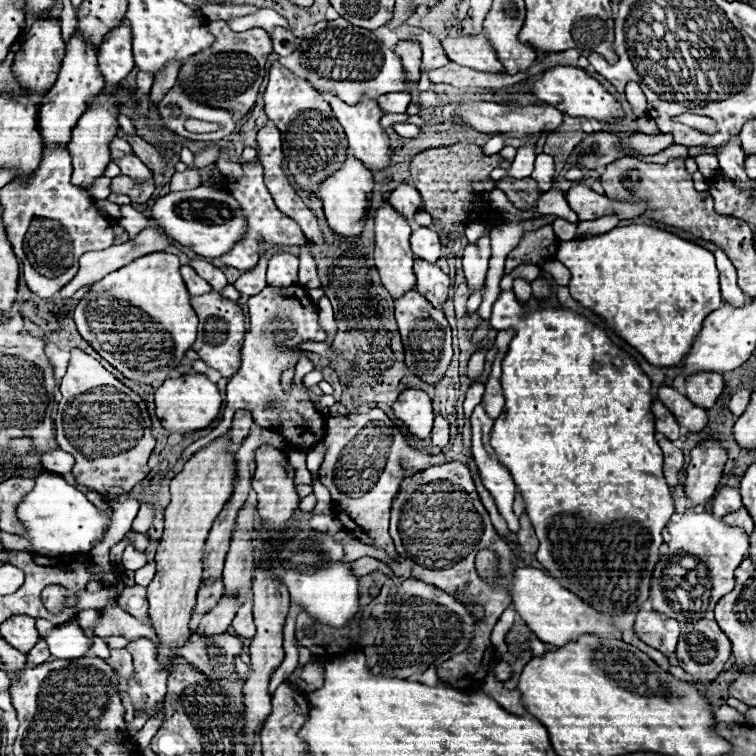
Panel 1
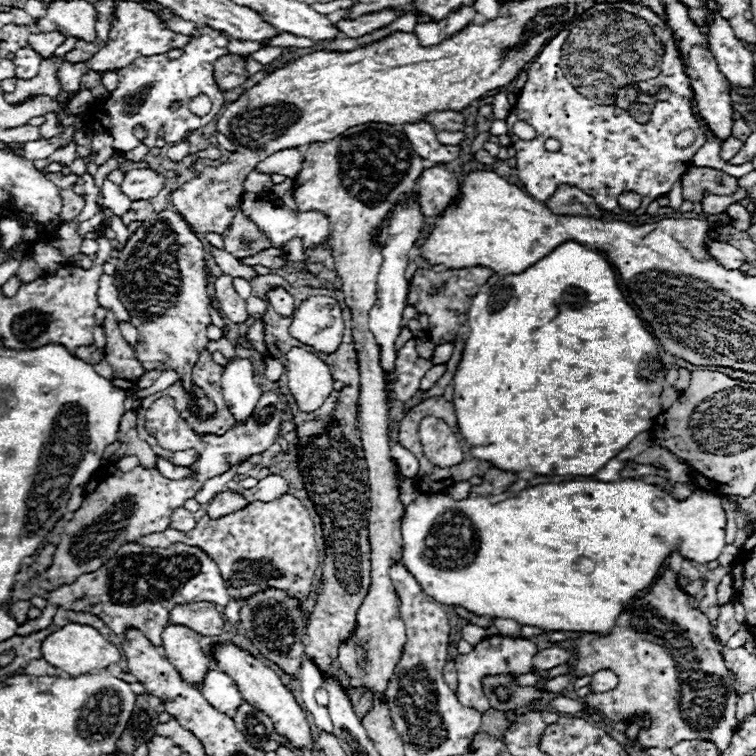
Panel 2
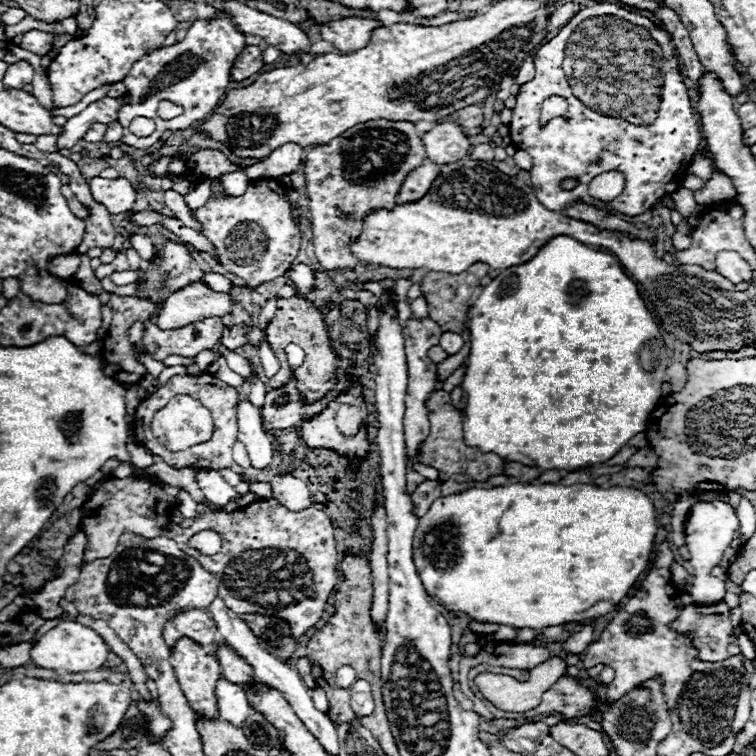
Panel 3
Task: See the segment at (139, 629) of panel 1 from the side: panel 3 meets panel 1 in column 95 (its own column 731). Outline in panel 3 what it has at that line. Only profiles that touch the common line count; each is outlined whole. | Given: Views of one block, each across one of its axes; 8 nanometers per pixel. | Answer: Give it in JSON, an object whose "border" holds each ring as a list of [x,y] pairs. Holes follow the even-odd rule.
{"border":[[[724,602],[712,604],[712,606],[684,606],[680,616],[670,622],[670,628],[686,634],[690,632],[690,638],[696,642],[694,636],[696,626],[704,626],[706,630],[706,644],[694,644],[698,648],[698,656],[706,662],[720,662],[730,658],[728,654],[728,642],[734,636],[732,624],[730,624],[730,608]]]}

